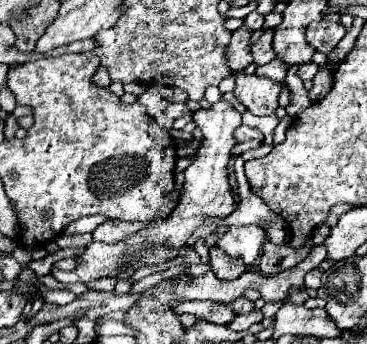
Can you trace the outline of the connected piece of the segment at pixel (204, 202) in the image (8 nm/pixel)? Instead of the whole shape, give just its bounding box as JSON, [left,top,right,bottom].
[52,100,240,284]

